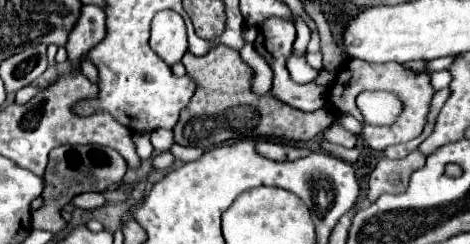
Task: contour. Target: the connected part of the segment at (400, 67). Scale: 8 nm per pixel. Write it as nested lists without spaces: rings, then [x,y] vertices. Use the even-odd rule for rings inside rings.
[[[350,60],[336,76],[334,84],[328,90],[328,100],[332,102],[332,108],[336,112],[344,112],[350,114],[358,121],[363,122],[363,139],[374,146],[374,150],[386,150],[392,144],[402,144],[402,142],[410,142],[414,140],[424,124],[426,124],[426,112],[430,108],[430,100],[434,96],[434,88],[430,84],[430,76],[428,72],[414,72],[410,68],[406,68],[404,64],[398,62],[386,62],[386,64],[366,64],[364,60]],[[364,90],[386,90],[392,92],[400,98],[402,102],[402,114],[394,120],[394,124],[390,126],[370,126],[364,122],[362,112],[356,106],[356,96]]]

